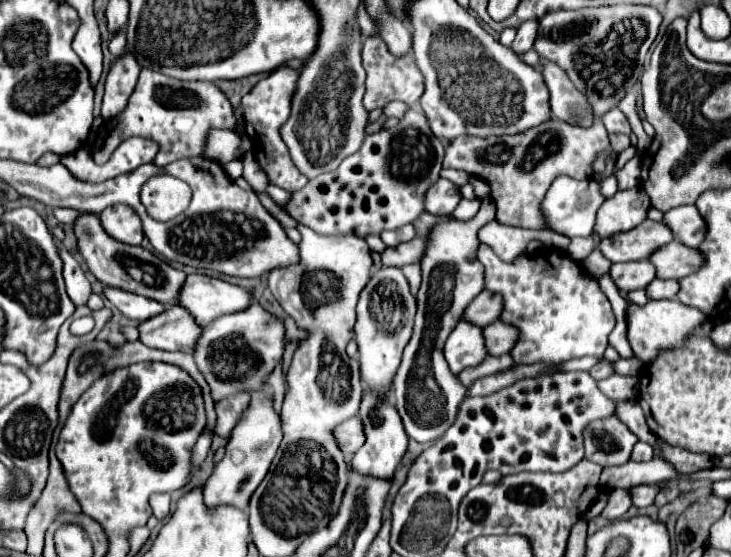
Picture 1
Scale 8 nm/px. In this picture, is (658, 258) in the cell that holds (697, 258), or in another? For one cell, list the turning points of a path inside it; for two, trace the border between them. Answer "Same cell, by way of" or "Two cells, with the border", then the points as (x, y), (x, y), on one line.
Same cell, by way of (677, 264)

